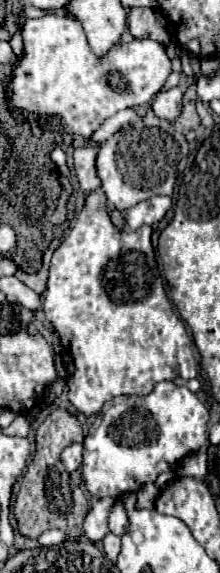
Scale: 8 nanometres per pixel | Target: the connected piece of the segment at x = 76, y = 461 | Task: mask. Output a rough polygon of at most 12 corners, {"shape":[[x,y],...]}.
{"shape":[[81,444],[61,450],[59,460],[67,472],[81,466]]}

